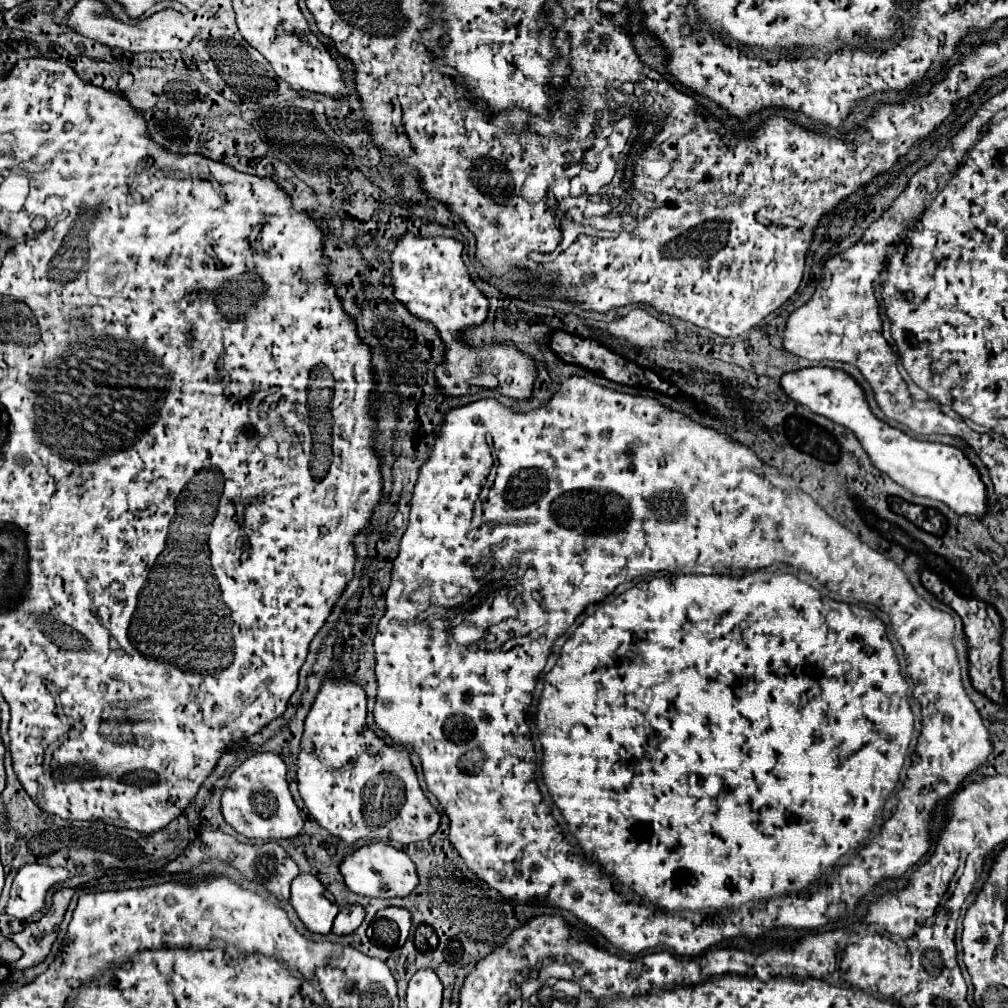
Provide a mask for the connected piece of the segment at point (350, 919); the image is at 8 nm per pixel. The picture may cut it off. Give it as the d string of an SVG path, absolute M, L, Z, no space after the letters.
M359 904L341 908L341 912L337 914L335 922L333 922L333 932L335 934L351 934L353 930L359 928L359 924L363 922L363 908L359 908Z

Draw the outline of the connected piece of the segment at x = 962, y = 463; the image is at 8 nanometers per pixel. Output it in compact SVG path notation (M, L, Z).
M801 368L795 372L783 374L779 384L791 400L851 430L855 438L861 442L867 456L871 458L871 464L879 472L895 480L899 486L903 486L905 490L913 492L915 496L941 500L955 514L973 514L981 518L987 512L985 484L981 482L979 472L973 468L973 464L967 460L967 456L959 448L911 438L905 432L891 428L889 424L875 418L873 412L869 410L869 404L865 400L861 386L843 370Z

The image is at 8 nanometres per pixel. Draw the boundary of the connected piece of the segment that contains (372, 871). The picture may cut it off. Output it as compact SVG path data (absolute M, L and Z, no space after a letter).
M371 842L361 846L359 850L347 854L341 860L339 872L343 874L343 880L347 888L351 888L355 894L371 896L371 898L393 898L393 896L407 896L419 882L415 866L411 858L385 842Z

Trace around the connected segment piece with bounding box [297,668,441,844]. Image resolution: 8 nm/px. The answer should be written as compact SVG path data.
M331 670L305 718L297 784L315 820L353 844L359 838L411 844L431 838L441 814L423 794L407 750L395 750L367 728L367 694L347 680L343 670Z

